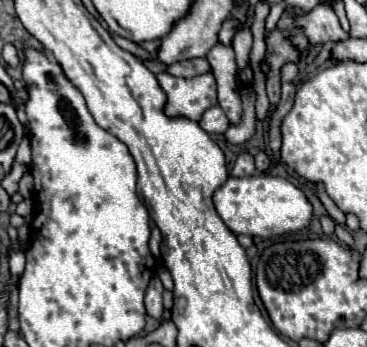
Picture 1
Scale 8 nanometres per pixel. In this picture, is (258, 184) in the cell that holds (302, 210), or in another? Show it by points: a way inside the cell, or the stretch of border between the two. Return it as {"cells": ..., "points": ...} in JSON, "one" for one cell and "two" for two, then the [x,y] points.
{"cells":"one","points":[[260,207],[253,189]]}

